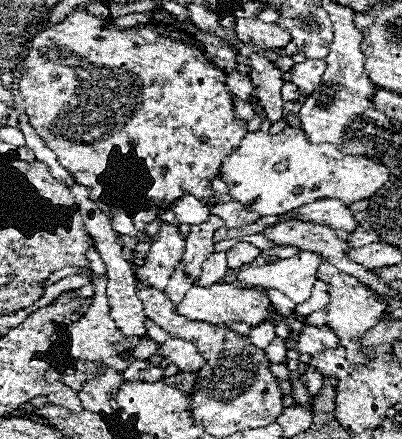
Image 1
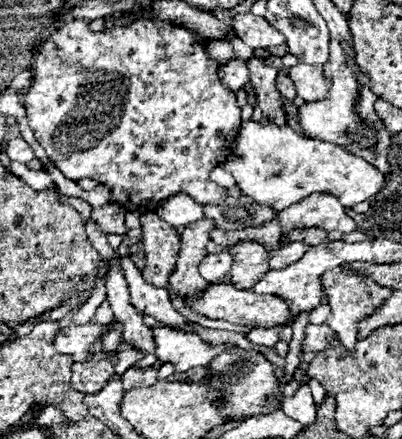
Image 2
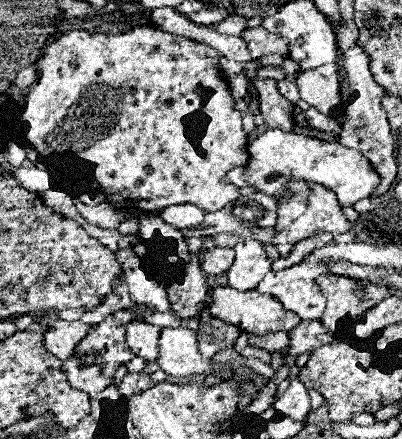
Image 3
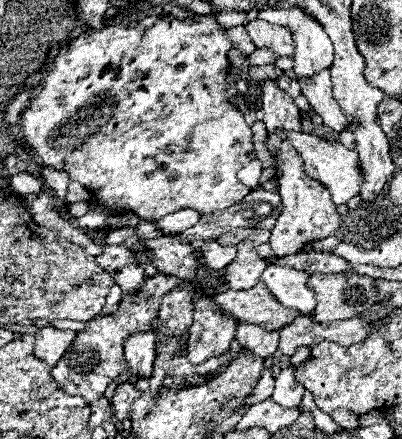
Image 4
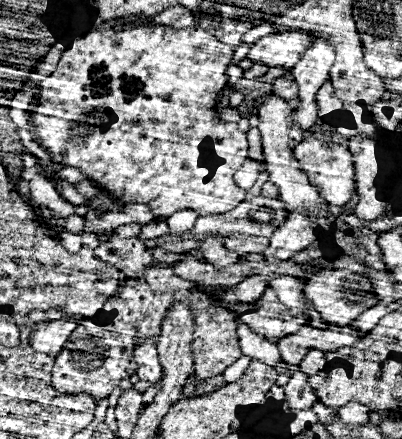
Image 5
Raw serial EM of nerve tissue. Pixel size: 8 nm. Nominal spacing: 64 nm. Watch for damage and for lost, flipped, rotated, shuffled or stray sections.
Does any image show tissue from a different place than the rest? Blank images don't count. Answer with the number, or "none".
none

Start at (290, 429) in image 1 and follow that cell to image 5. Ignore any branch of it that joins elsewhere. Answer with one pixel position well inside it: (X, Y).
(302, 397)

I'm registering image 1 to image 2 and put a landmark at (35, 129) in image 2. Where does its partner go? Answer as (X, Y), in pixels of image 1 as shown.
(31, 118)

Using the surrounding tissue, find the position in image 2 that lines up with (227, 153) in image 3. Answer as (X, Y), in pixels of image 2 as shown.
(222, 149)

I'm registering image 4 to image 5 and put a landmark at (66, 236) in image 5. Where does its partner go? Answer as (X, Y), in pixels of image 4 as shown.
(57, 244)

